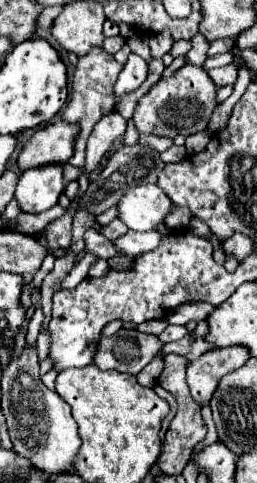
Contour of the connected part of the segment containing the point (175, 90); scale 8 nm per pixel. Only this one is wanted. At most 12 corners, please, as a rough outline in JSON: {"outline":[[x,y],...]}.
{"outline":[[204,68],[154,84],[132,116],[140,134],[202,132],[218,106]]}

